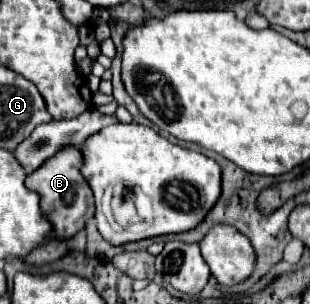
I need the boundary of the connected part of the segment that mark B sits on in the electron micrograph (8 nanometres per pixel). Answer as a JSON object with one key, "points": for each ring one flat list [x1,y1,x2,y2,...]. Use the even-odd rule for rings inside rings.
{"points":[[69,145,55,153,55,157,47,159,37,171,33,171,27,177,27,187,35,189,41,195,43,213,53,223,57,239,73,237,77,231,85,227,85,223,95,213,95,203,91,201,91,187,87,185,87,179,81,175,81,163,83,163,81,147]]}

